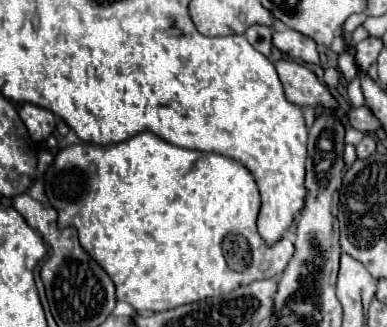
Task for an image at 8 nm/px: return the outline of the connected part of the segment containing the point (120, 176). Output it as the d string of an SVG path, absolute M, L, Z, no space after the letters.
M150 131L138 133L132 139L116 143L116 145L86 147L86 143L78 143L78 145L70 145L70 147L62 149L54 159L54 165L46 171L46 195L50 199L50 205L58 211L60 229L64 229L64 227L76 227L78 229L80 245L86 249L86 253L94 261L98 261L102 265L102 269L114 281L116 299L130 303L136 311L168 311L168 309L174 309L174 307L180 307L186 303L202 301L206 297L218 297L218 295L232 293L234 289L250 285L252 281L270 279L274 275L280 275L284 271L284 265L288 265L288 257L292 257L292 253L294 253L294 245L290 239L282 237L280 241L268 245L260 237L260 233L256 231L260 195L258 195L258 187L256 187L254 177L250 175L250 171L242 163L238 163L230 157L218 155L218 153L204 153L204 151L192 151L192 149L176 147L172 143L166 143L164 139L160 139L158 135L154 135Z

